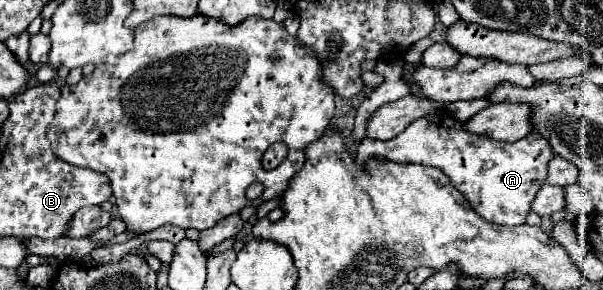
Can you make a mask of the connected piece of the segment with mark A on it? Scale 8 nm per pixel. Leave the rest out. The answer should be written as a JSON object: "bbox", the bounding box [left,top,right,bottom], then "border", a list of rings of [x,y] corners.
{"bbox":[357,112,553,226],"border":[[[443,112],[411,122],[411,126],[391,140],[363,138],[357,148],[357,164],[365,166],[373,156],[391,158],[401,164],[435,166],[449,176],[481,218],[493,224],[515,226],[523,224],[525,216],[531,212],[531,202],[537,190],[545,184],[547,162],[553,158],[553,150],[543,138],[539,138],[539,134],[527,134],[511,144],[471,138],[471,134],[463,130],[463,122]]]}

